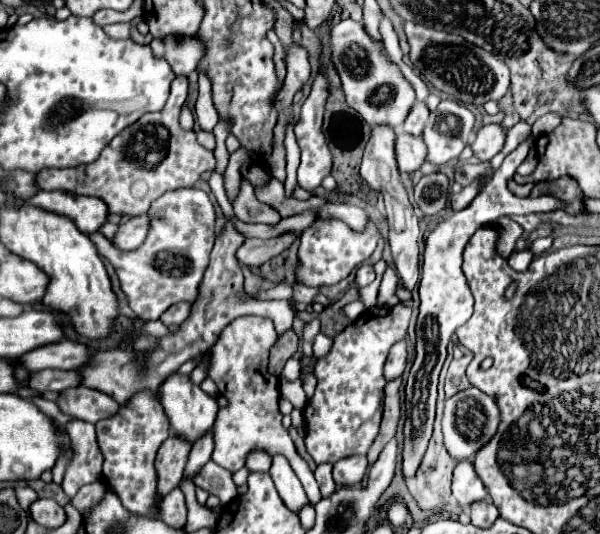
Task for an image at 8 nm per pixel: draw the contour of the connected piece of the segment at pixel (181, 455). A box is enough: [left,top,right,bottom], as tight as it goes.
[156,435,192,497]

